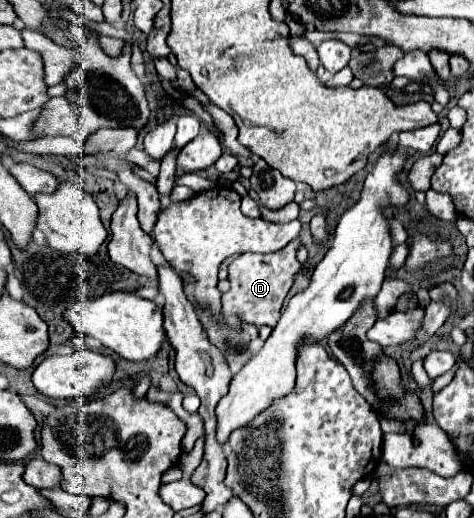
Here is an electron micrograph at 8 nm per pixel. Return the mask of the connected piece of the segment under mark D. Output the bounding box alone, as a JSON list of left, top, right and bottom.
[221,238,301,326]

